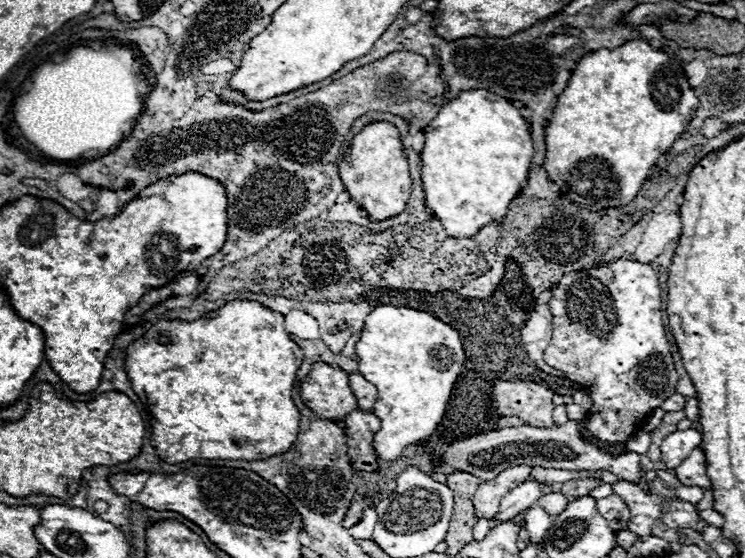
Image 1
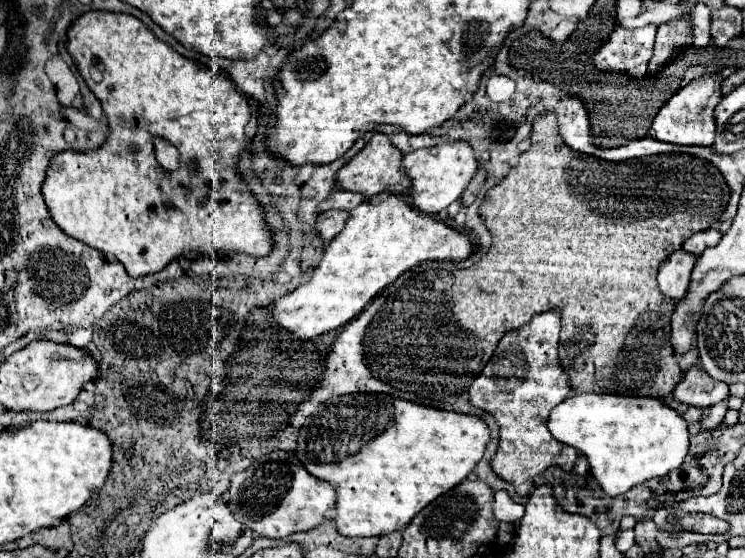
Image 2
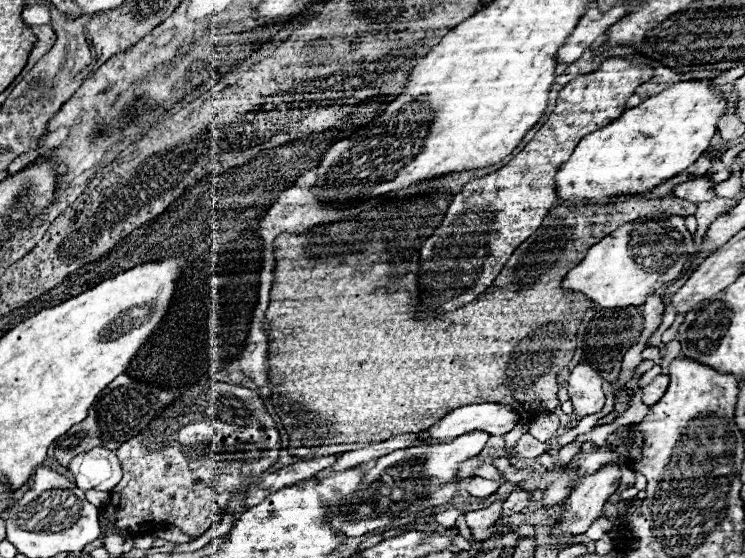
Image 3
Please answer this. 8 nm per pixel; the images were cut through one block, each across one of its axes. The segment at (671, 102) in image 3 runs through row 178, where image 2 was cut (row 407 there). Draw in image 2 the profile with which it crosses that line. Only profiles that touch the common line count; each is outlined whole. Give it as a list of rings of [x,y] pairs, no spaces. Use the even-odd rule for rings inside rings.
[[[576,394],[560,402],[548,416],[550,434],[566,444],[576,448],[588,458],[590,474],[596,478],[598,486],[606,496],[614,498],[628,492],[630,488],[656,478],[666,476],[670,470],[678,468],[688,454],[688,424],[672,408],[662,404],[658,398],[638,398],[638,396],[618,396],[618,394]]]

